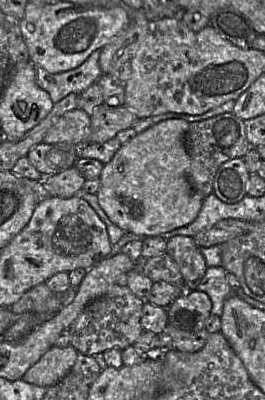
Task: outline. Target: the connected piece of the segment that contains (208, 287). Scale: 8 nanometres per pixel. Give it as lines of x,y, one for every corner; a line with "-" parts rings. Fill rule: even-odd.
222,266
207,267
197,290
205,292
211,300
211,314
221,316
226,299
234,295
226,279
227,272

